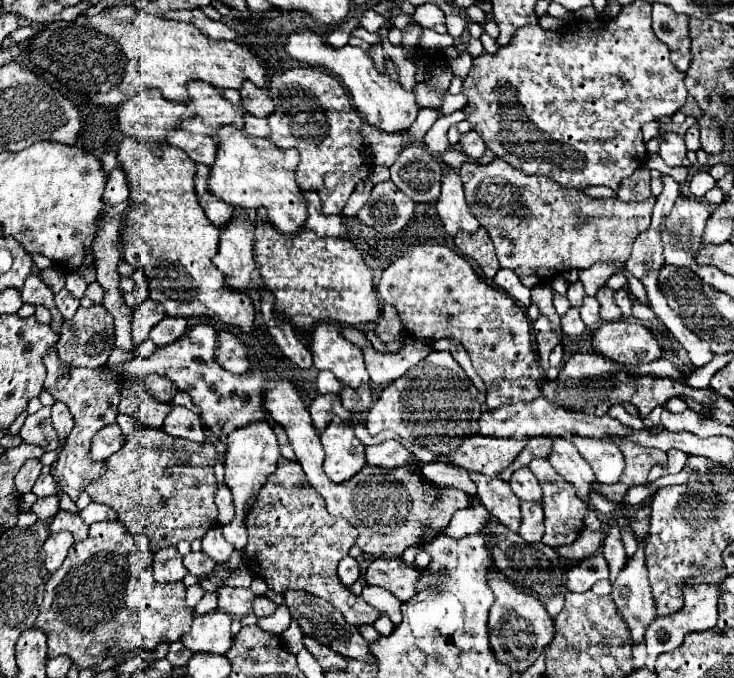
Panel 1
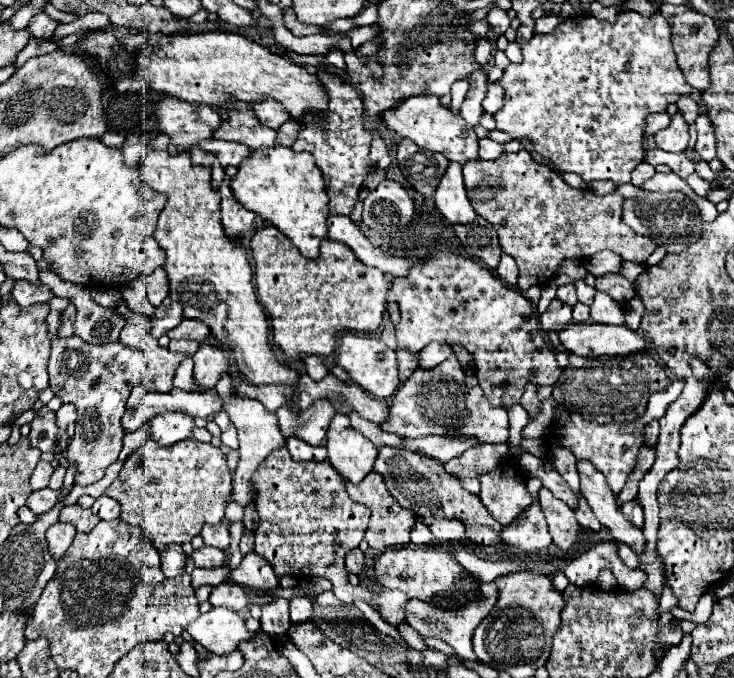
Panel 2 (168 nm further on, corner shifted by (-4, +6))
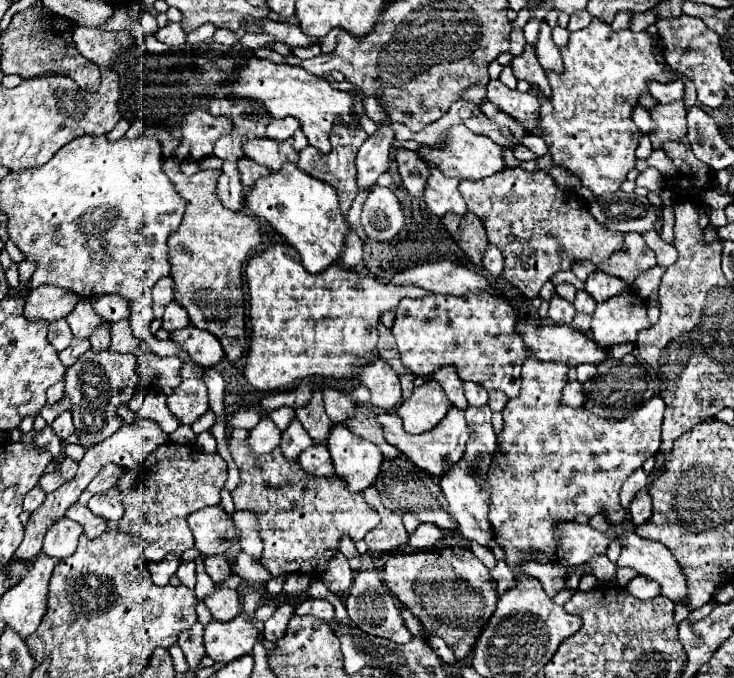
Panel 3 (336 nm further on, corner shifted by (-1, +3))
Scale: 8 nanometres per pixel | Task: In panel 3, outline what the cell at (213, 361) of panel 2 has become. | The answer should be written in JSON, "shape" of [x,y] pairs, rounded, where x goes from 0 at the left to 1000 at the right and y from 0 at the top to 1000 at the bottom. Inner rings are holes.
{"shape":[[[274,556],[252,559],[249,568],[233,586],[228,586],[228,600],[252,627],[260,627],[285,603],[279,562]]]}

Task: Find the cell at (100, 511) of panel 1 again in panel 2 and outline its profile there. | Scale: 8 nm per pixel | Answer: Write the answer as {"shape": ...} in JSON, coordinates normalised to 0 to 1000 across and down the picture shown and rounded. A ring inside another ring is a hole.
{"shape":[[[136,732],[128,740],[125,755],[131,761],[136,761],[139,767],[158,767],[158,764],[163,764],[163,743],[155,735],[150,735],[150,732]]]}

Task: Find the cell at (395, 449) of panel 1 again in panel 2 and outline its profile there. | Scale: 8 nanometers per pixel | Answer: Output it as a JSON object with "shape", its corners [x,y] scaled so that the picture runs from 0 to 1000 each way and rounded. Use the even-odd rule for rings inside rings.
{"shape":[[[520,658],[515,678],[510,684],[510,696],[515,696],[523,705],[526,720],[531,723],[537,737],[548,749],[567,755],[575,773],[583,776],[594,764],[610,764],[610,767],[621,764],[635,776],[635,794],[640,799],[659,802],[659,805],[681,802],[678,796],[681,796],[684,776],[668,761],[657,737],[649,729],[640,729],[638,723],[632,723],[627,708],[613,702],[597,678],[589,678],[564,667],[553,667],[545,661],[534,661],[534,658]]]}

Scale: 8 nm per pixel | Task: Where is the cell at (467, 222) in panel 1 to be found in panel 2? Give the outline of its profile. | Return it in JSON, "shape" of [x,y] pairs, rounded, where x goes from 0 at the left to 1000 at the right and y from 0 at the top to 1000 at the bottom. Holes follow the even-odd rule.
{"shape":[[[613,239],[608,257],[602,260],[594,283],[591,298],[599,316],[621,330],[621,327],[640,327],[649,322],[646,307],[640,304],[640,295],[635,289],[635,277],[629,268],[629,245]]]}

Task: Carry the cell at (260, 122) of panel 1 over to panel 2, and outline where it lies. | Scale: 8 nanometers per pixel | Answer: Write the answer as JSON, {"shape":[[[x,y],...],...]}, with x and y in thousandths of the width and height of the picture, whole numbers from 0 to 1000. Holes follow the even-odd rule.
{"shape":[[[392,177],[381,192],[379,192],[379,212],[384,215],[398,215],[401,206],[406,206],[406,183],[401,177]]]}

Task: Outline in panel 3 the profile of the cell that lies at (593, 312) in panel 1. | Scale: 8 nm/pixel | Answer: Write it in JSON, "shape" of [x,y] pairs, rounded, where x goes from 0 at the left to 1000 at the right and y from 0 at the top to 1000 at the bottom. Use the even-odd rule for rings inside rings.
{"shape":[[[860,429],[813,447],[808,459],[808,500],[816,509],[832,512],[851,503],[865,503],[868,491],[887,482],[881,473],[879,447]]]}

